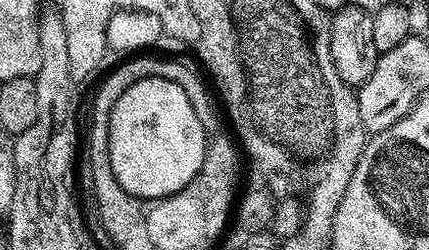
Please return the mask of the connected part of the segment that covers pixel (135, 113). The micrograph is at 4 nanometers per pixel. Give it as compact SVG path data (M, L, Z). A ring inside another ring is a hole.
M145 76L133 83L124 91L109 115L109 160L107 169L113 172L116 188L127 191L133 197L166 197L177 193L203 167L207 158L205 151L207 127L199 123L199 115L195 115L195 107L191 107L191 99L187 99L187 91L167 78Z

